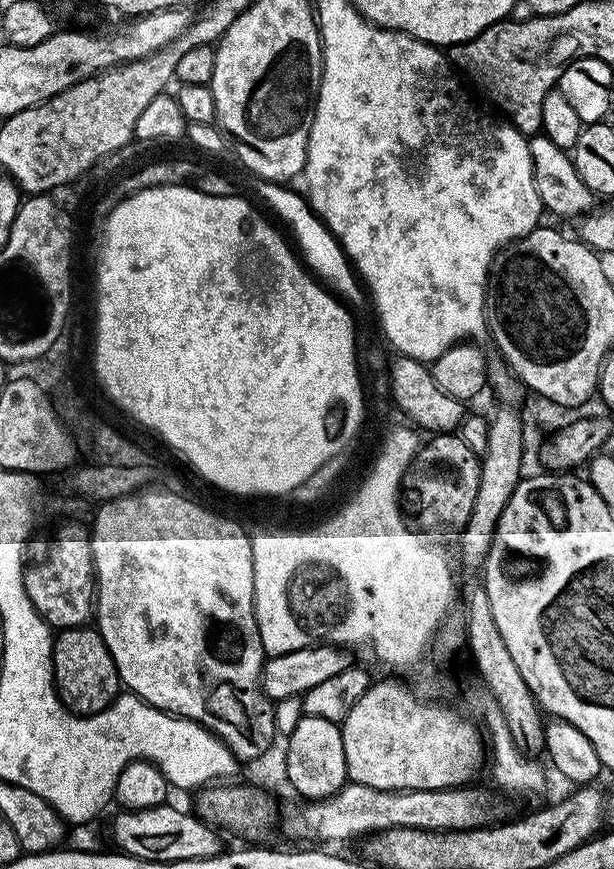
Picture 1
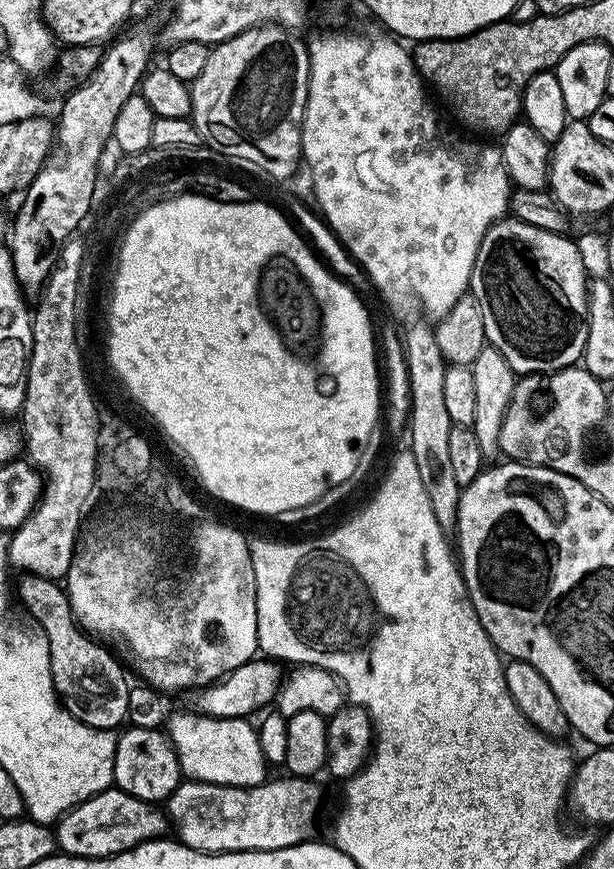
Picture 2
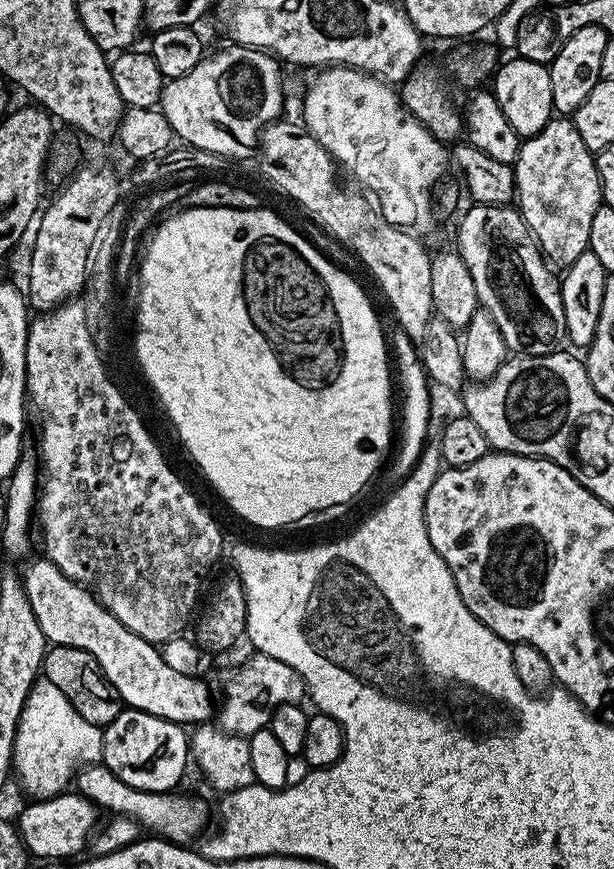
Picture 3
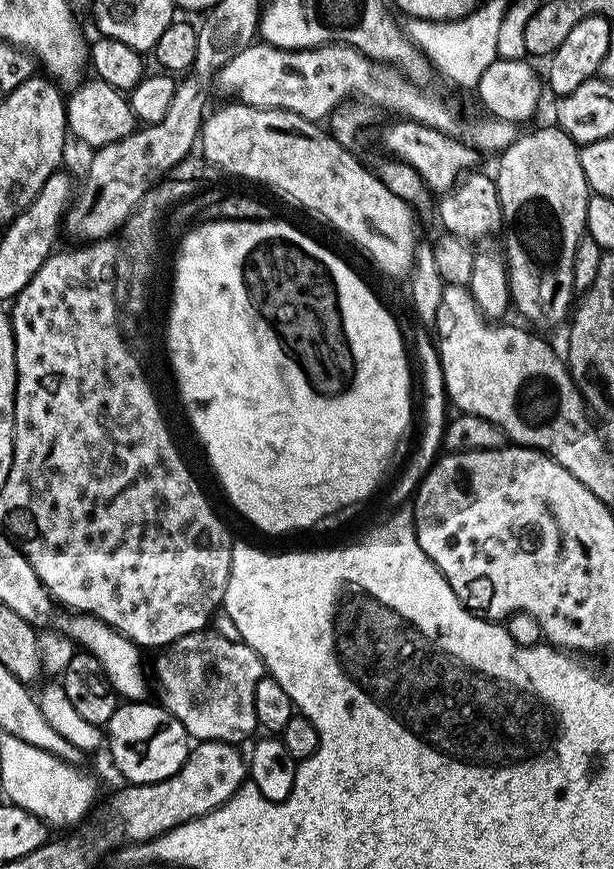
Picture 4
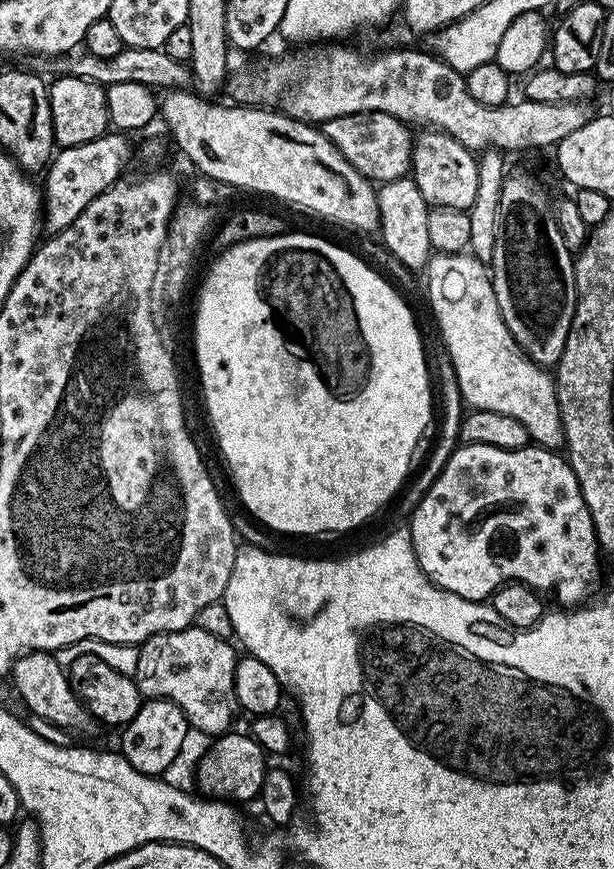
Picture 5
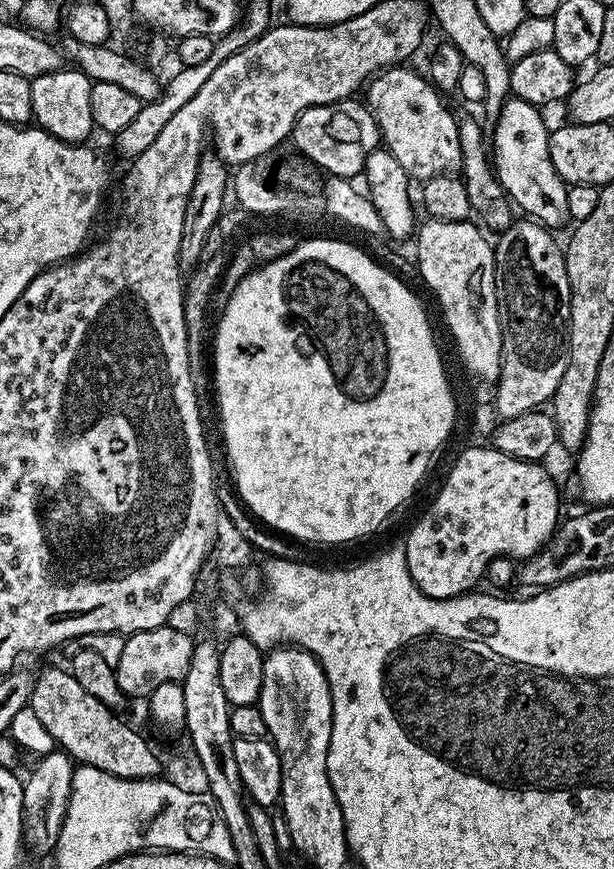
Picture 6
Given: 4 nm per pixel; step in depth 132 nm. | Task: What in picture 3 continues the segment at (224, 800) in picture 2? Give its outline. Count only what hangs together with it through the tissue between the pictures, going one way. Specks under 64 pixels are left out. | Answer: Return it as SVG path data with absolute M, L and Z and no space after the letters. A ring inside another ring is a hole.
M103 762L90 764L80 769L74 777L75 791L108 814L129 816L143 829L155 834L161 840L171 840L181 846L191 845L205 831L208 824L208 804L196 796L176 796L171 792L143 792L134 786L126 786L122 778L115 776Z

